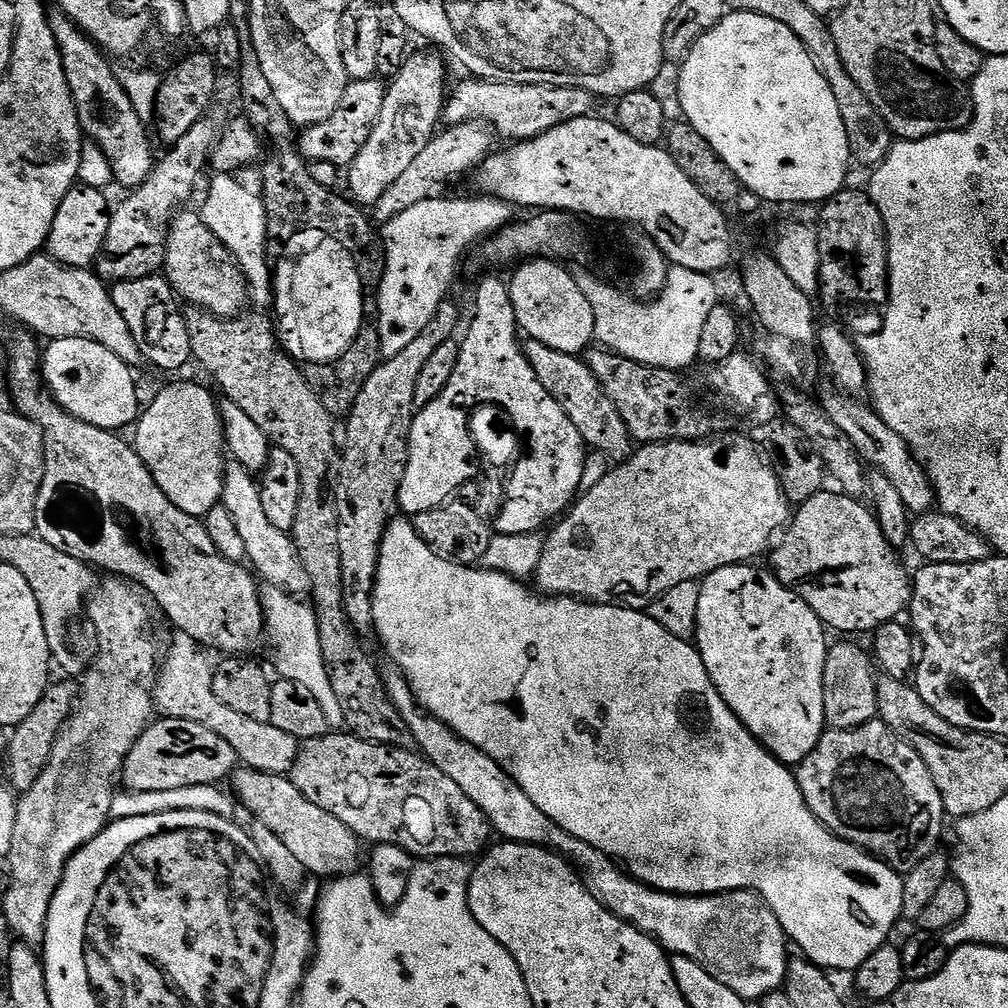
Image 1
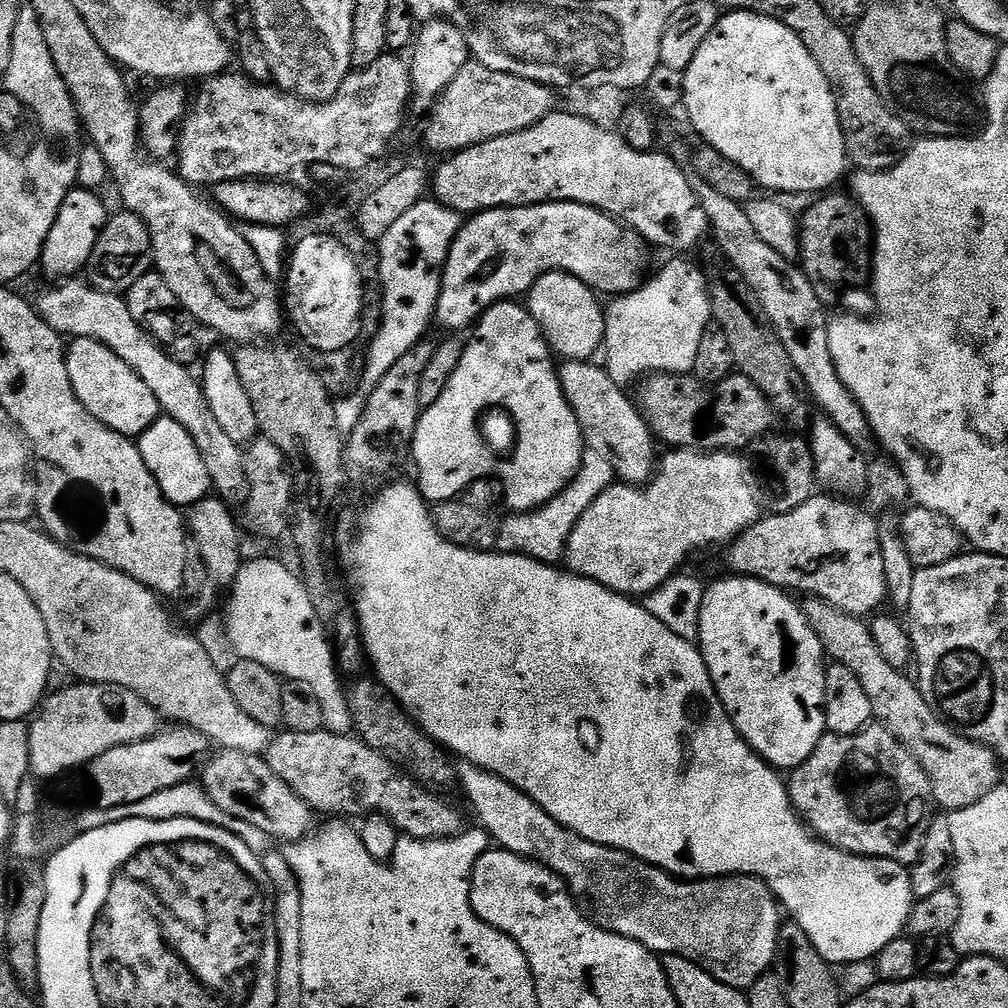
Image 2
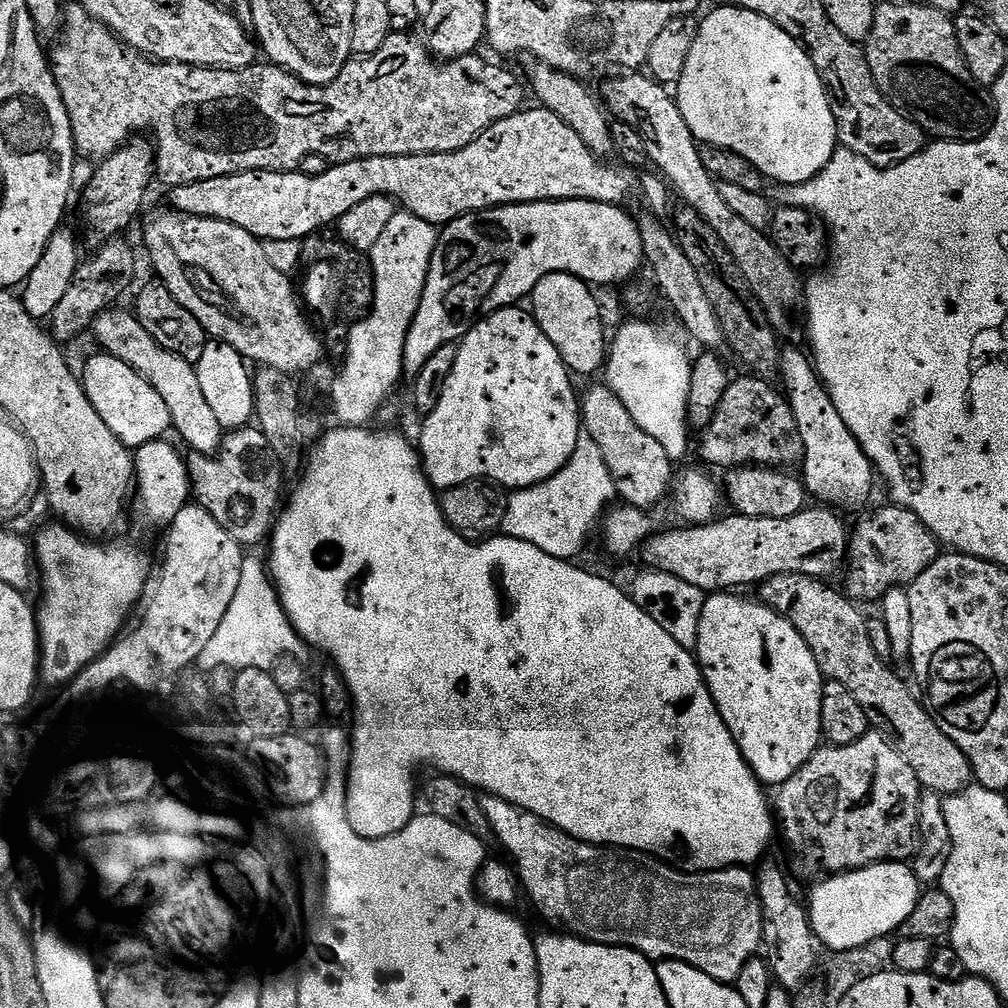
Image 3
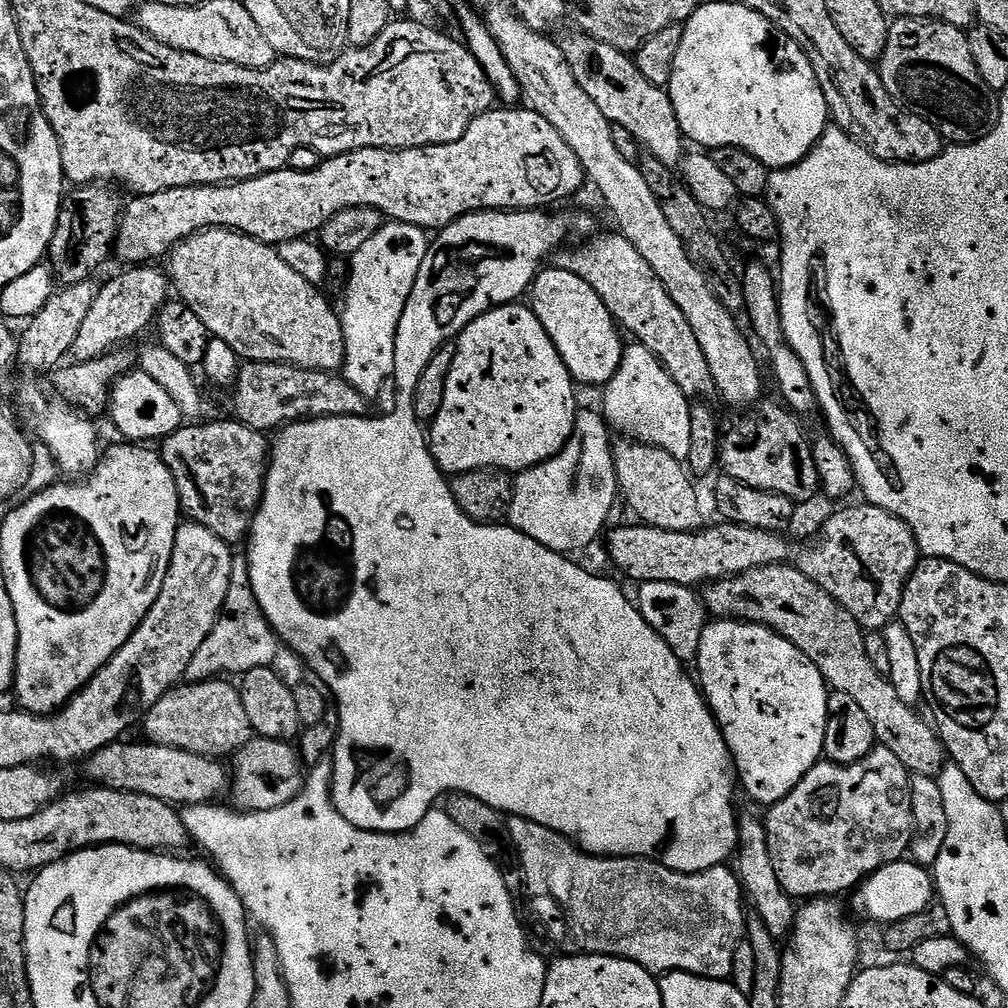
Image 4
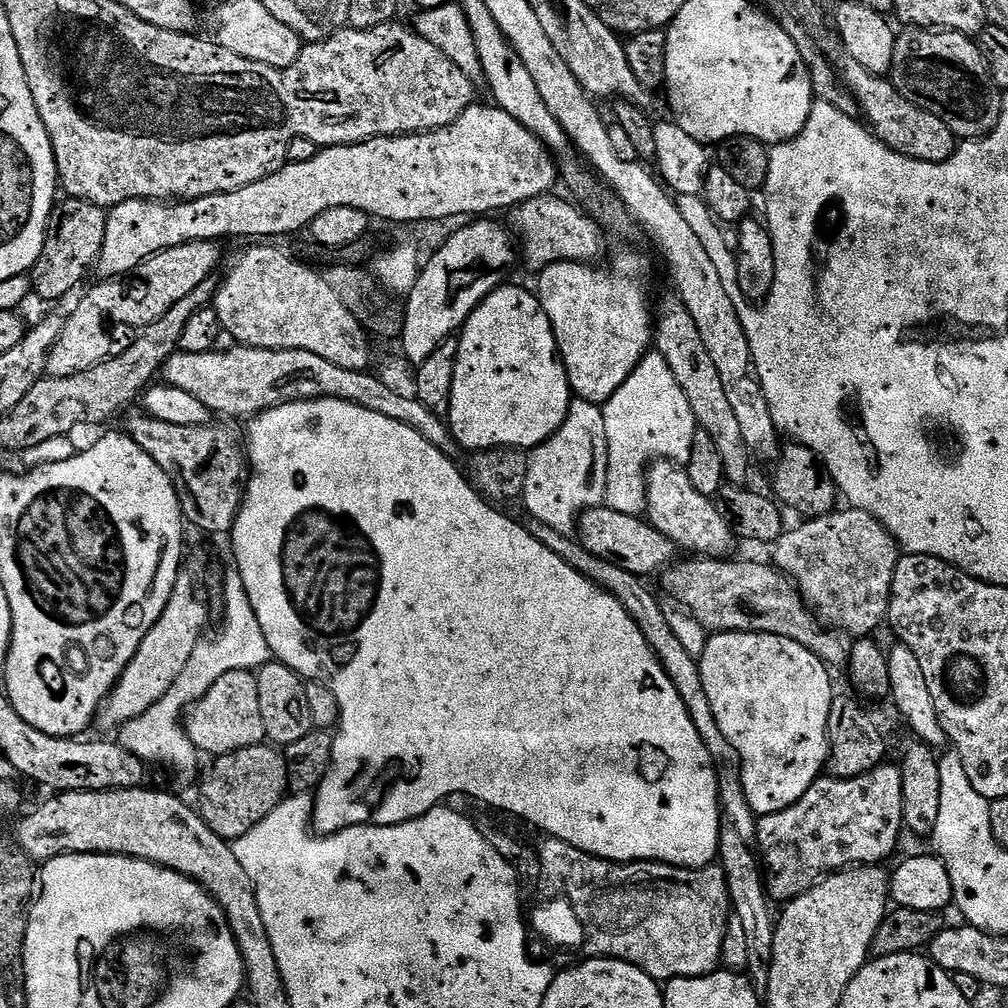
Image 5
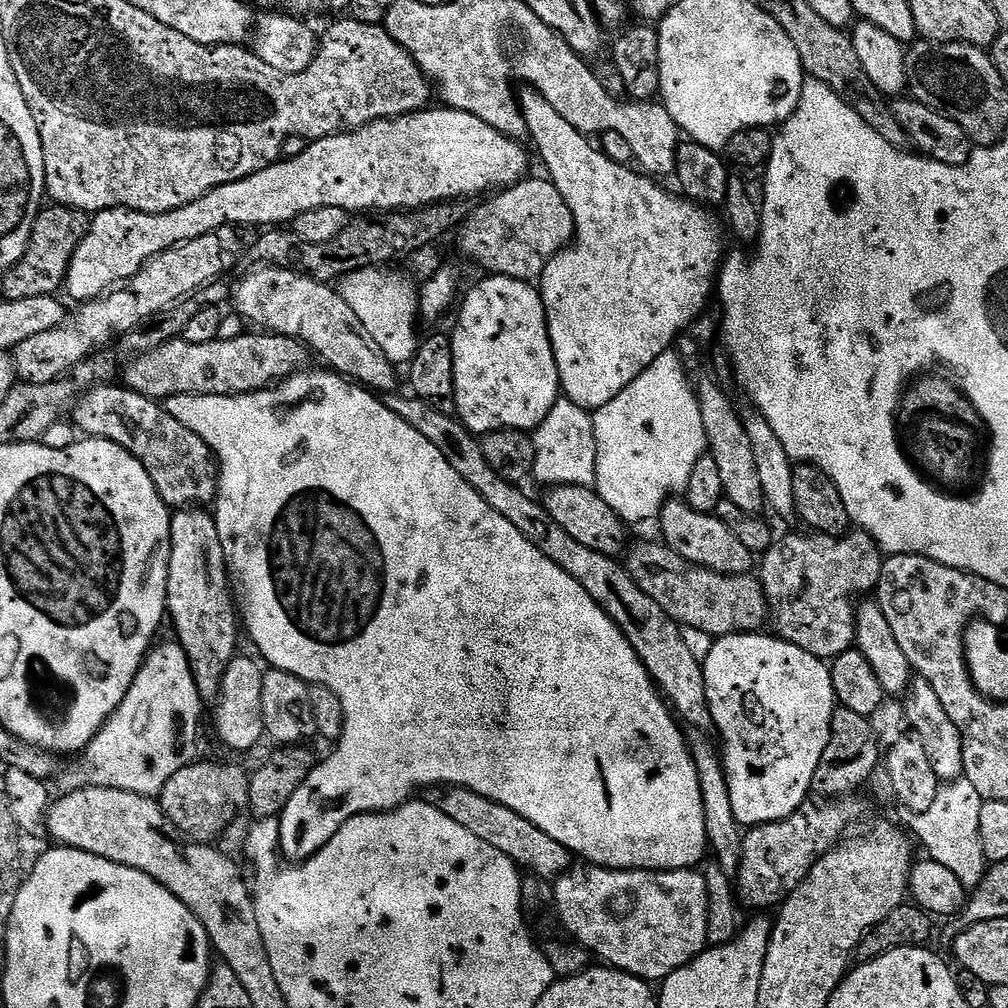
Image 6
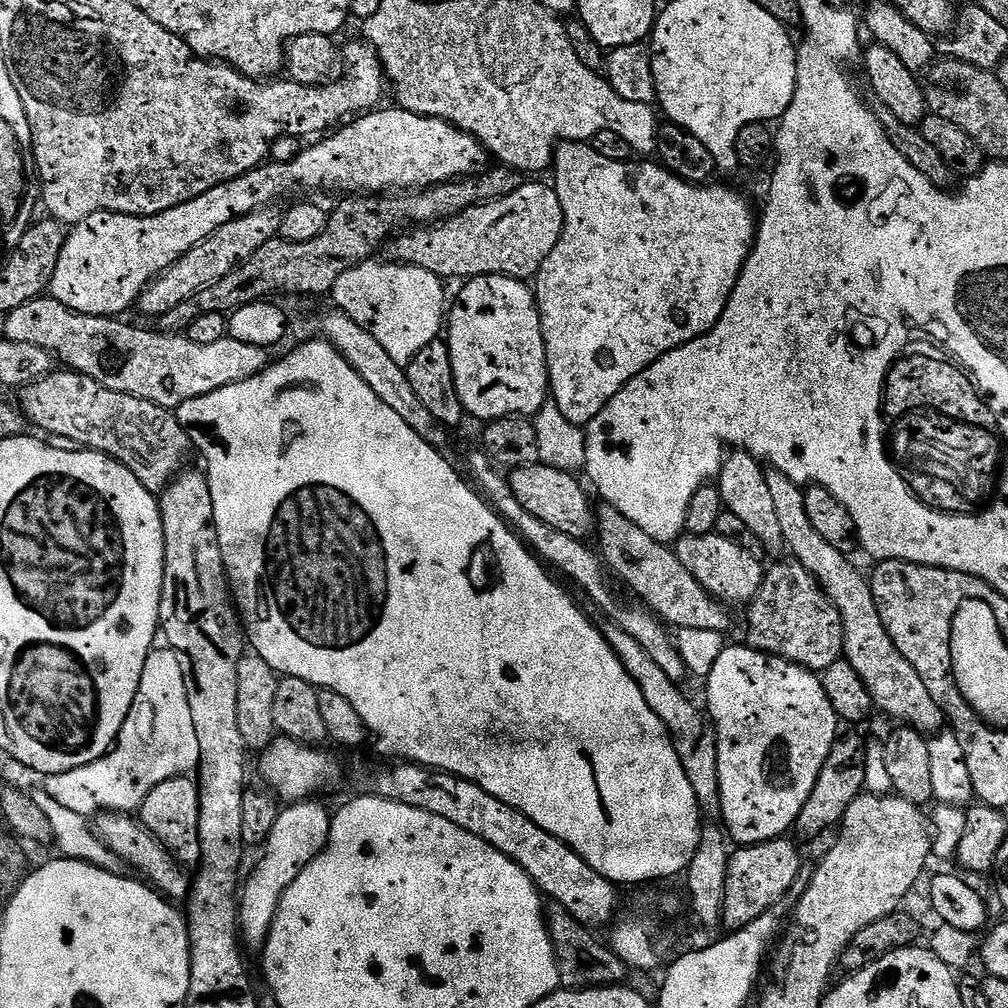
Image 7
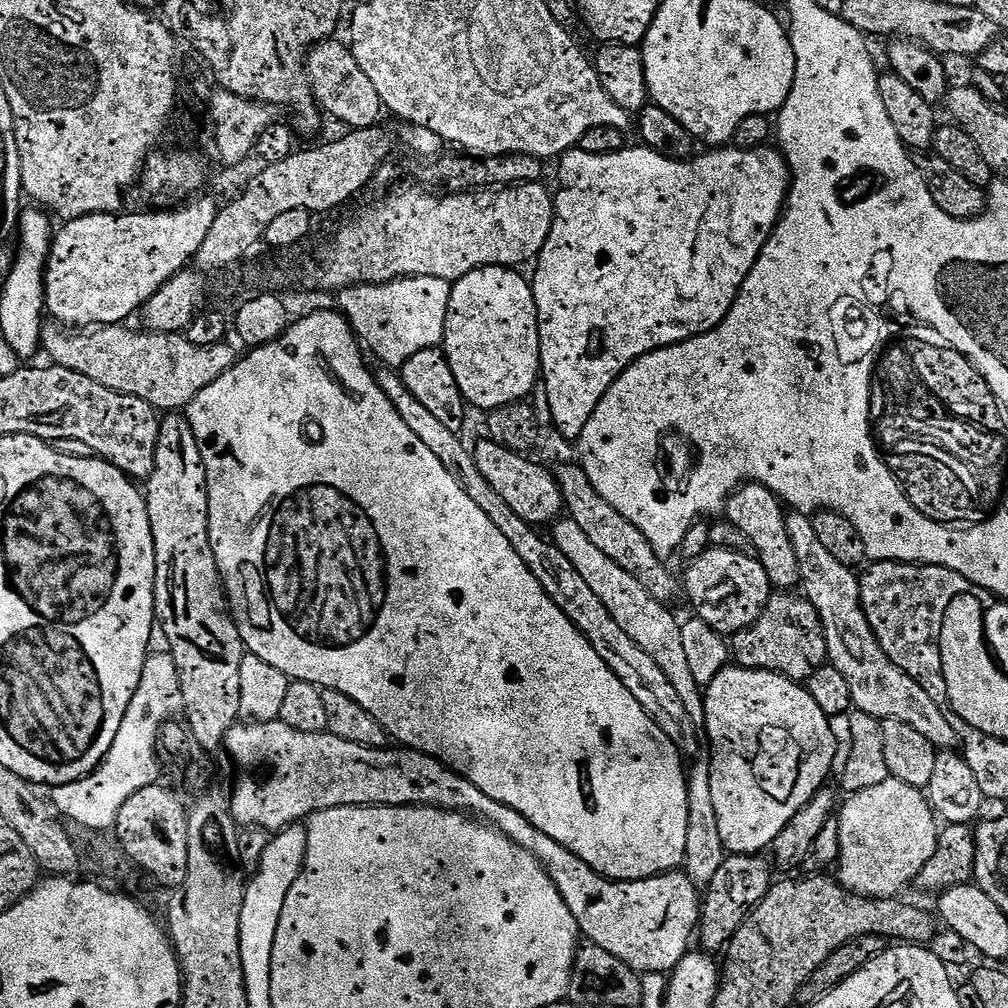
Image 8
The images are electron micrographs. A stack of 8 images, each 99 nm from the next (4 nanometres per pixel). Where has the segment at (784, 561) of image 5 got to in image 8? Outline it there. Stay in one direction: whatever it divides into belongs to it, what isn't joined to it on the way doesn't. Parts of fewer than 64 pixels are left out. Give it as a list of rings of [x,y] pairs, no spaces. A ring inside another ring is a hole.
[[[776,594],[750,627],[731,637],[730,656],[741,668],[766,670],[797,682],[806,682],[826,664],[826,634],[814,606],[810,606],[803,595]]]

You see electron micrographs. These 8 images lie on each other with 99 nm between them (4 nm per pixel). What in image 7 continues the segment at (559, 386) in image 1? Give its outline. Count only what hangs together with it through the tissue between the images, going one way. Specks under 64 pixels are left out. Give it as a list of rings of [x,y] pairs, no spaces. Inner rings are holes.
[[[715,534],[710,536],[681,535],[675,541],[674,551],[678,562],[690,570],[694,578],[716,600],[725,606],[732,604],[744,604],[756,599],[758,590],[764,581],[765,565],[760,565],[760,556],[757,553],[746,550],[738,542],[730,538],[722,538]]]

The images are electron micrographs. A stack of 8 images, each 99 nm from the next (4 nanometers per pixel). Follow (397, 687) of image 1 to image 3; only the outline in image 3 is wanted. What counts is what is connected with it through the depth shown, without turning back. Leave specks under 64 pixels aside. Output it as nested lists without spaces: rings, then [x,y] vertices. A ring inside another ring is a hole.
[[[487,794],[480,796],[482,810],[486,810],[486,818],[489,819],[491,835],[500,839],[500,844],[506,851],[512,855],[511,863],[518,873],[519,883],[528,891],[530,899],[536,903],[536,908],[544,916],[550,919],[560,919],[565,924],[567,931],[573,936],[578,936],[582,940],[589,940],[595,944],[609,944],[615,948],[632,948],[635,952],[640,952],[653,962],[661,960],[677,960],[686,962],[723,984],[735,985],[736,980],[752,957],[761,951],[763,938],[763,912],[759,902],[759,891],[756,888],[757,877],[753,875],[747,867],[739,868],[720,868],[716,872],[685,872],[679,868],[672,867],[671,864],[664,863],[663,860],[657,860],[654,856],[647,856],[644,852],[636,852],[632,848],[610,848],[598,844],[587,844],[570,834],[566,834],[561,828],[556,828],[552,824],[547,824],[542,818],[527,812],[525,808],[519,808],[517,804],[506,802],[497,796]]]

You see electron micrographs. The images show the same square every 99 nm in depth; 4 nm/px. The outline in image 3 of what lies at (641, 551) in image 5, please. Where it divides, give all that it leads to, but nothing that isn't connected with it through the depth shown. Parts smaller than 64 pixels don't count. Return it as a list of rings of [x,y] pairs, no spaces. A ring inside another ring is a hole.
[[[808,506],[803,512],[794,514],[790,518],[721,515],[706,524],[679,526],[680,528],[672,528],[669,532],[657,531],[644,541],[642,553],[644,552],[644,560],[648,563],[645,565],[649,569],[674,574],[674,578],[682,578],[682,582],[690,582],[690,586],[698,586],[698,590],[702,590],[705,594],[740,590],[743,584],[759,586],[778,574],[832,578],[828,576],[834,575],[839,568],[845,567],[849,559],[850,543],[849,525],[844,525],[835,514],[837,513],[828,506]]]

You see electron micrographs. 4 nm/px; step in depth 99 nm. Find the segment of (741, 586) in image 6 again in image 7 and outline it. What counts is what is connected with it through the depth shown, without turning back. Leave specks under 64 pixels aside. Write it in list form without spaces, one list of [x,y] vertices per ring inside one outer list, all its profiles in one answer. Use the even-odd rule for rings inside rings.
[[[601,503],[596,508],[596,530],[594,540],[600,543],[599,555],[617,581],[621,580],[637,601],[643,602],[665,625],[673,629],[714,630],[727,633],[732,624],[732,616],[727,607],[704,589],[678,562],[675,551],[665,541],[650,538],[642,526],[634,526],[626,514],[614,506]]]

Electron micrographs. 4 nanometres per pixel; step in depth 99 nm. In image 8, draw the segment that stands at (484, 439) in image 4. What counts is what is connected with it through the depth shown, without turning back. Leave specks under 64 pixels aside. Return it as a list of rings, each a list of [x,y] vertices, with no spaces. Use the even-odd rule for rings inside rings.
[[[486,266],[466,274],[452,284],[442,347],[450,362],[450,370],[454,370],[458,390],[471,407],[473,404],[476,408],[491,410],[527,401],[541,379],[540,331],[536,299],[532,293],[529,277],[519,276],[518,273],[516,268]]]

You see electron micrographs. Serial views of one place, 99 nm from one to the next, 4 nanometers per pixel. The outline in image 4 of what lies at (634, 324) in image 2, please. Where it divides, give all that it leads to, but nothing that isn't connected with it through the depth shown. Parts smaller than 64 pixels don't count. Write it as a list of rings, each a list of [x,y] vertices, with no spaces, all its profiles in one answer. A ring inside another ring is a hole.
[[[632,342],[625,347],[624,361],[603,392],[603,415],[617,433],[620,431],[624,435],[621,437],[632,442],[652,444],[655,448],[665,448],[674,458],[687,461],[692,421],[689,397],[672,381],[664,369],[664,363],[646,350],[646,346]]]

